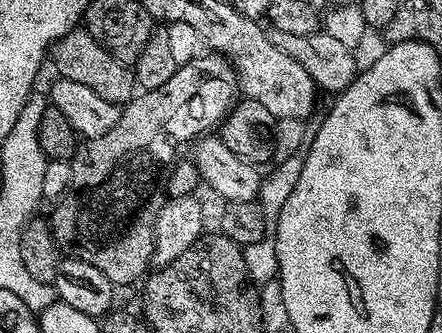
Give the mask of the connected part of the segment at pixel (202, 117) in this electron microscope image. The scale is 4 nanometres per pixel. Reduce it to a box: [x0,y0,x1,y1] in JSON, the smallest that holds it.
[50,51,238,286]

